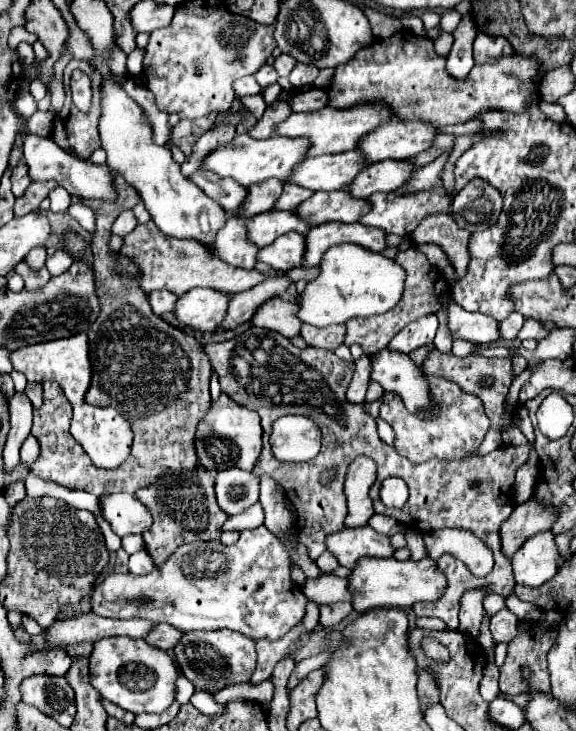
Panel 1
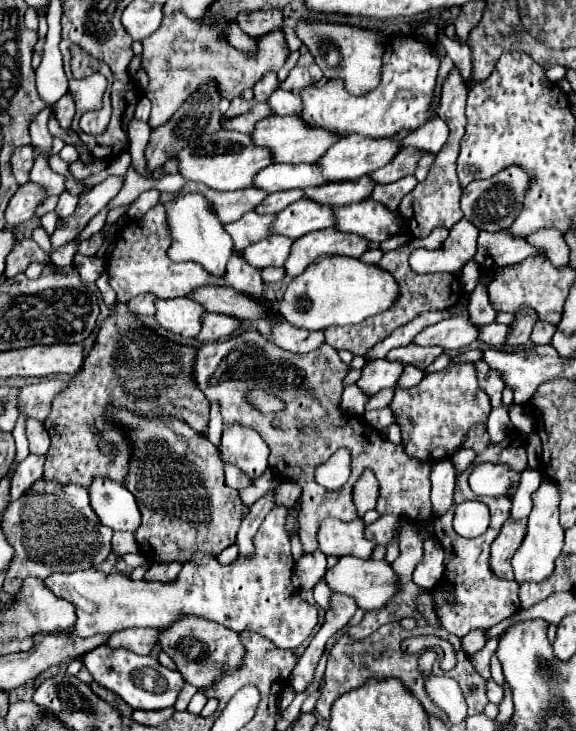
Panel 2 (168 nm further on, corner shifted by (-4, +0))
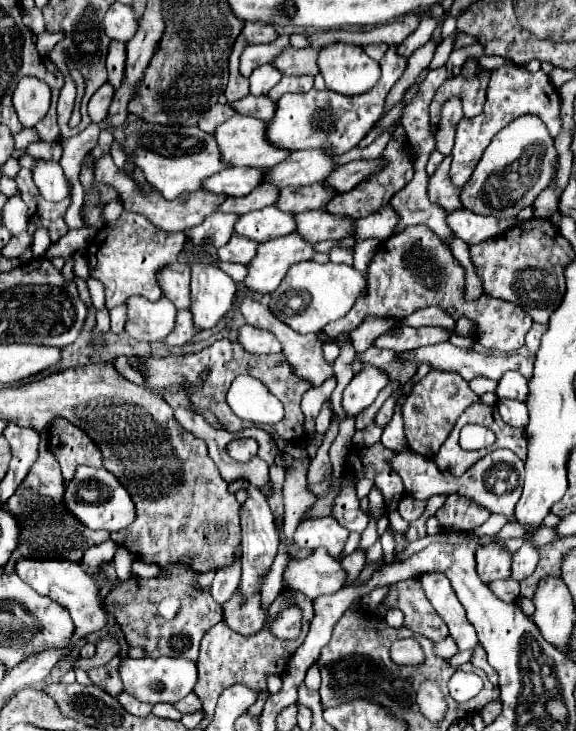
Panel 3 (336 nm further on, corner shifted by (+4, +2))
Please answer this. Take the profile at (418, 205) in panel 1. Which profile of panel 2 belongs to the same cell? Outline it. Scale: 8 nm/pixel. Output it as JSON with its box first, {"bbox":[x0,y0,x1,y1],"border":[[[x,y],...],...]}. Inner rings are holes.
{"bbox":[335,199,403,243],"border":[[[373,199],[337,207],[335,217],[337,217],[335,229],[361,235],[375,243],[381,243],[393,235],[399,235],[399,225],[403,223],[399,213],[391,211],[389,207]]]}

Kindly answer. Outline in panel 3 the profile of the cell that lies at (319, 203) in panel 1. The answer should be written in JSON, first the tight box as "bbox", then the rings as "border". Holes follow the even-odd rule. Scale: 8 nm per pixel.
{"bbox":[235,205,295,243],"border":[[[275,205],[267,209],[259,209],[255,213],[239,215],[235,223],[235,233],[255,243],[265,243],[265,241],[289,235],[293,231],[295,231],[293,215],[275,209]]]}

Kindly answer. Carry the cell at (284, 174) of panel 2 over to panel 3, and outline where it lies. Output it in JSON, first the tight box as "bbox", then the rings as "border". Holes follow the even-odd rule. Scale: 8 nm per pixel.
{"bbox":[203,169,263,195],"border":[[[221,169],[213,175],[209,175],[203,181],[203,189],[211,191],[215,195],[247,195],[251,189],[255,189],[257,185],[261,185],[263,181],[259,181],[259,177],[263,177],[263,169]]]}

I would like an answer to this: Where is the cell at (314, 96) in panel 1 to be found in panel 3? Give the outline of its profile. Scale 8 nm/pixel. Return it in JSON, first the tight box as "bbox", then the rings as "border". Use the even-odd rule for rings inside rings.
{"bbox":[231,95,275,121],"border":[[[245,95],[239,101],[233,101],[231,107],[239,113],[239,115],[249,115],[249,117],[257,117],[261,121],[269,121],[275,115],[275,103],[271,103],[271,99],[267,95],[255,97],[255,95]]]}

